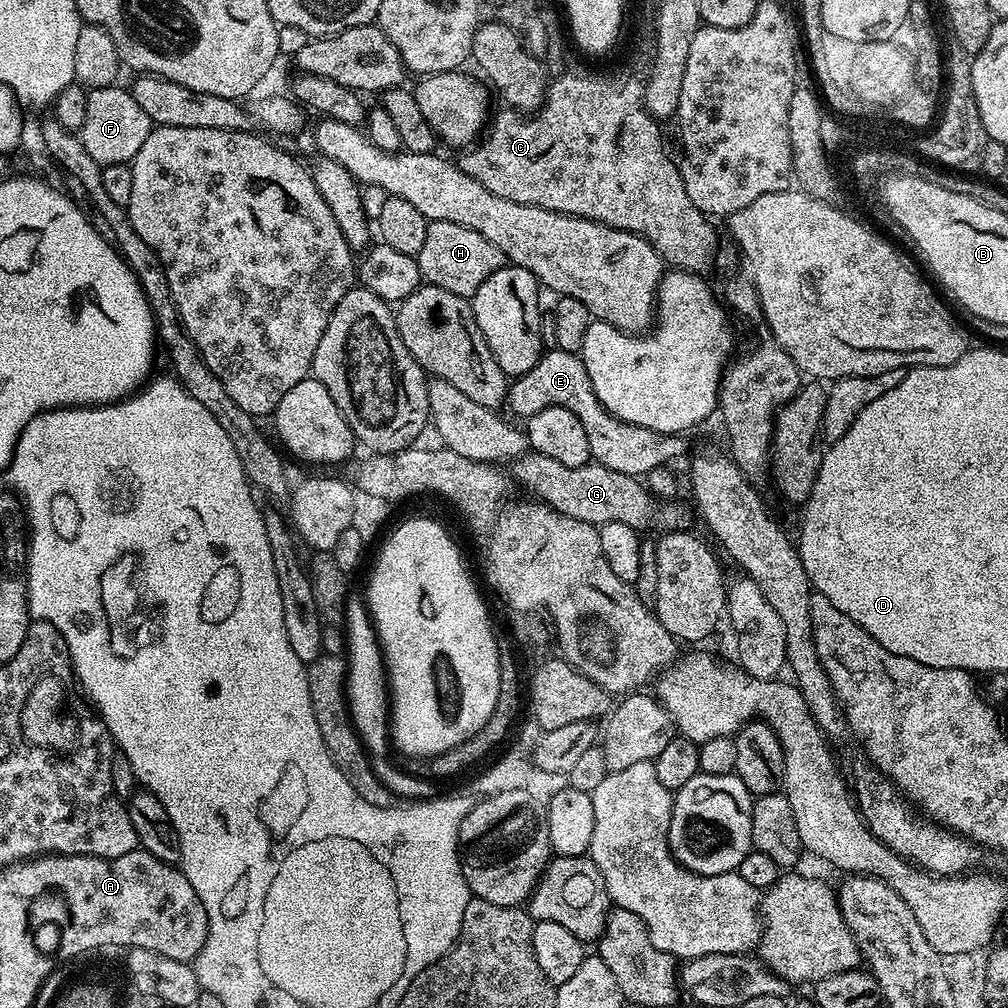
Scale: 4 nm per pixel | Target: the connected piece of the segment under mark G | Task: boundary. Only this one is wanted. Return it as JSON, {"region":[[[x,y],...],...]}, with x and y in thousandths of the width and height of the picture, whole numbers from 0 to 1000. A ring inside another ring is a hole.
{"region":[[[527,447],[507,457],[506,470],[515,481],[517,479],[528,486],[537,499],[582,520],[594,522],[601,518],[621,518],[621,522],[639,526],[648,516],[651,520],[663,520],[659,522],[666,522],[671,526],[683,526],[688,523],[686,520],[688,508],[684,501],[683,505],[679,500],[659,498],[651,508],[652,493],[648,492],[632,473],[602,465],[601,462],[590,458],[565,463],[551,457],[550,454]]]}

